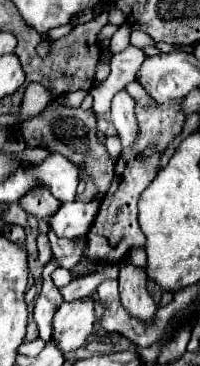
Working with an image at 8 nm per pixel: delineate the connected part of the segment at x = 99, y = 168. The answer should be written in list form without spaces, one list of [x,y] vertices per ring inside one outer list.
[[[51,101],[43,113],[39,113],[37,117],[25,121],[21,125],[21,129],[27,133],[23,133],[25,145],[27,147],[43,147],[47,151],[57,151],[61,155],[65,155],[69,161],[77,161],[77,165],[85,171],[87,177],[93,179],[95,187],[99,189],[99,195],[105,195],[107,189],[111,187],[113,181],[113,159],[107,153],[107,149],[99,143],[97,135],[97,119],[93,111],[83,111],[83,109],[71,109],[71,107],[63,107],[57,101]]]

